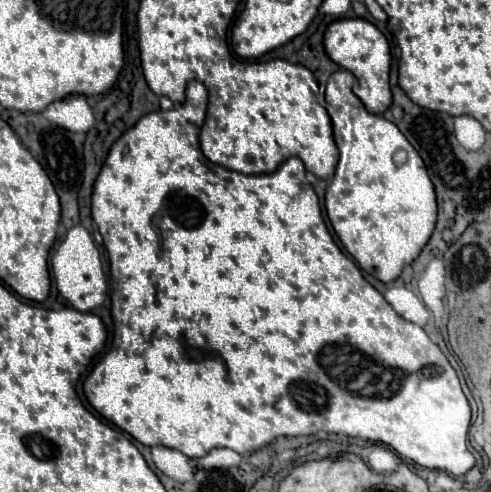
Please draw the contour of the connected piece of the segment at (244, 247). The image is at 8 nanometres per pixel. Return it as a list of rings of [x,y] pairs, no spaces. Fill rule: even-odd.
[[[193,80],[187,84],[187,98],[181,106],[175,106],[173,110],[159,110],[159,112],[151,112],[147,116],[143,116],[143,120],[139,120],[133,128],[129,128],[113,146],[111,146],[111,152],[107,154],[107,160],[95,180],[95,186],[93,186],[93,202],[91,202],[91,216],[95,220],[95,224],[99,226],[99,232],[103,236],[103,244],[109,252],[109,262],[111,262],[111,276],[109,276],[109,284],[111,284],[111,316],[113,316],[113,324],[115,324],[115,336],[113,336],[113,350],[107,352],[101,362],[93,368],[93,372],[85,378],[83,382],[83,392],[87,396],[87,400],[91,402],[91,406],[107,420],[111,420],[113,424],[117,424],[121,430],[125,430],[127,434],[131,434],[137,442],[145,444],[145,446],[155,446],[155,444],[161,444],[161,446],[167,446],[167,448],[175,448],[175,450],[181,450],[185,456],[189,458],[201,458],[205,456],[209,450],[213,448],[233,448],[235,452],[239,454],[249,454],[265,444],[269,444],[273,438],[277,436],[309,436],[309,434],[317,434],[317,432],[327,432],[327,434],[347,434],[347,436],[353,436],[353,438],[361,438],[361,440],[369,440],[369,442],[381,442],[389,448],[393,448],[397,454],[401,454],[403,458],[409,458],[413,460],[415,464],[419,466],[425,466],[425,468],[433,468],[433,470],[443,470],[443,472],[449,472],[453,476],[463,476],[467,470],[473,468],[475,464],[475,458],[473,454],[467,450],[467,428],[469,428],[469,420],[471,420],[471,408],[469,408],[469,402],[461,390],[461,384],[459,384],[459,378],[455,374],[455,370],[451,368],[449,360],[445,358],[445,354],[439,350],[437,344],[433,344],[429,340],[429,336],[425,334],[425,330],[413,322],[407,322],[403,320],[387,302],[385,298],[361,276],[361,270],[355,266],[355,262],[351,258],[347,258],[339,246],[333,242],[325,222],[323,222],[323,216],[321,216],[321,208],[319,208],[319,200],[317,200],[317,194],[313,192],[313,186],[307,182],[305,178],[305,166],[299,158],[289,158],[285,160],[275,172],[271,174],[261,174],[261,176],[251,176],[247,178],[245,174],[239,174],[239,172],[233,172],[233,170],[227,170],[223,166],[217,166],[217,164],[209,164],[209,160],[203,156],[201,148],[197,146],[199,144],[199,128],[203,126],[203,120],[205,120],[205,110],[207,110],[207,90],[205,86],[199,82],[199,80]],[[183,336],[185,336],[185,344],[201,354],[219,354],[219,356],[195,356],[193,350],[189,350],[185,344],[183,344]],[[255,338],[257,340],[267,340],[267,356],[259,356],[259,352],[255,352]]]

